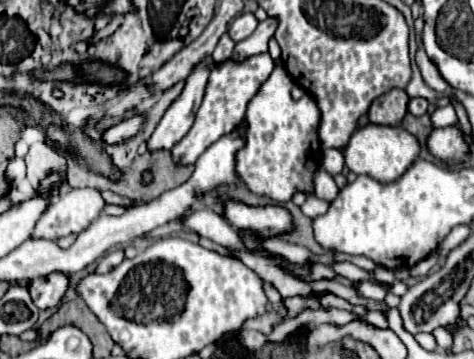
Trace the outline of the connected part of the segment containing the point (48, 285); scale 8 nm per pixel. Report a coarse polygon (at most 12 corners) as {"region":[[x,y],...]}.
{"region":[[54,271],[32,279],[38,309],[56,307],[66,295],[70,277]]}

